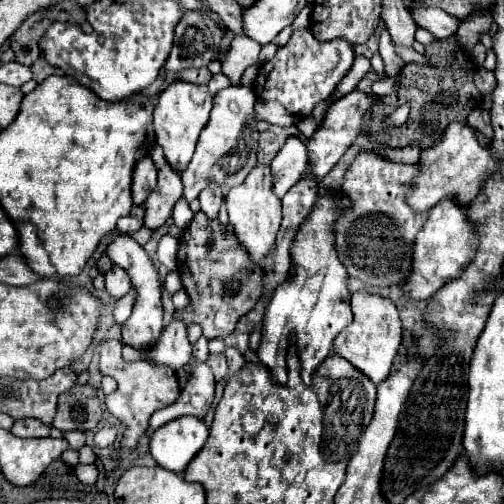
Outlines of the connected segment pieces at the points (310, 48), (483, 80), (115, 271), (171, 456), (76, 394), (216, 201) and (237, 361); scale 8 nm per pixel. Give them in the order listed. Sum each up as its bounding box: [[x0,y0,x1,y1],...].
[[254,28,354,116],[474,68,496,96],[104,266,130,300],[150,416,208,474],[52,386,104,432],[198,186,222,220],[224,348,244,376]]

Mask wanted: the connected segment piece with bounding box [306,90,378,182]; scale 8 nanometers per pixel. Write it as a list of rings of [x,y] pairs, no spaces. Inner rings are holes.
[[[350,92],[348,96],[332,102],[332,106],[326,110],[320,126],[316,128],[316,132],[308,138],[306,146],[308,146],[308,164],[312,170],[312,178],[316,178],[316,182],[322,182],[326,178],[326,174],[334,168],[334,164],[342,158],[342,154],[346,152],[346,148],[356,140],[356,136],[360,134],[360,128],[362,128],[362,120],[366,118],[368,110],[372,104],[376,104],[378,98],[374,96],[368,96],[364,92]]]

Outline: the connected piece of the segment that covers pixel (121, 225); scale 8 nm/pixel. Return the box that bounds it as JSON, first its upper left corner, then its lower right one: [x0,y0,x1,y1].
[118,216,142,234]

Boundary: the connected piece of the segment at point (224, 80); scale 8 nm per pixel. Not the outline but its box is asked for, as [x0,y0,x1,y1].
[207,73,231,94]

